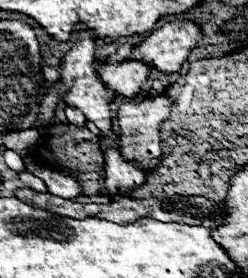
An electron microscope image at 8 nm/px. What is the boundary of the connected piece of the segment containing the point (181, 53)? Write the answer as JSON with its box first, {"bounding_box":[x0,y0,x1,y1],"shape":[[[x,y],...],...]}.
{"bounding_box":[129,20,197,74],"shape":[[[173,20],[141,40],[129,58],[153,66],[163,74],[173,74],[181,70],[193,46],[197,46],[197,26],[193,22]]]}

